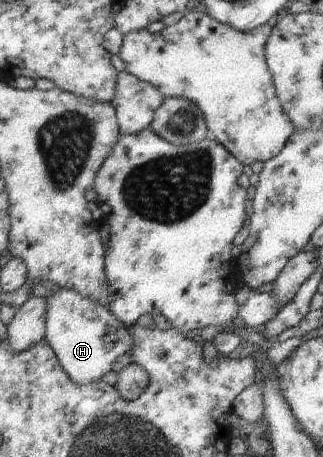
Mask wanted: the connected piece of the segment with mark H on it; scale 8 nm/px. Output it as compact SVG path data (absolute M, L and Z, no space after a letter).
M64 288L49 298L46 339L59 356L62 368L79 385L102 380L114 370L117 359L134 346L130 329L112 311L74 289Z

